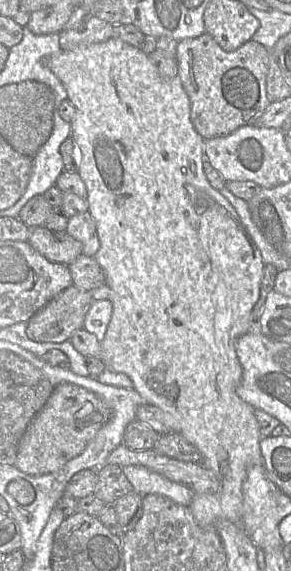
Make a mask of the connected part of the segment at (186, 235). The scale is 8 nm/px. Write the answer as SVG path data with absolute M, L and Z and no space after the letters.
M120 39L81 46L74 50L62 50L46 59L48 67L60 80L74 108L75 115L70 122L71 137L78 146L80 165L78 173L88 192L89 212L96 223L100 248L94 255L105 272L106 284L111 289L113 313L107 331L100 342L100 357L107 368L124 373L133 382L133 388L145 400L145 403L161 408L165 413L165 424L169 432L185 437L200 452L202 466L213 471L221 482L219 491L213 494L195 493L189 509L196 522L202 526L215 525L217 520L228 520L243 524L242 487L249 468L263 464L260 440L260 425L254 415L254 408L237 394L237 387L242 377L242 366L236 353L236 341L255 327L252 310L260 297L260 286L264 262L261 252L242 223L233 205L209 182L204 168L205 139L196 131L190 120L190 100L181 85L178 76L172 79L162 78L149 56Z

